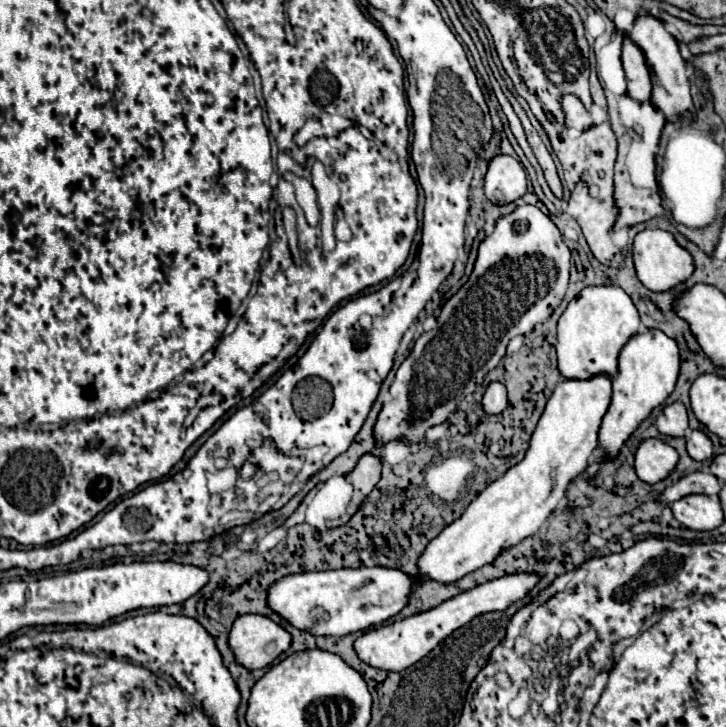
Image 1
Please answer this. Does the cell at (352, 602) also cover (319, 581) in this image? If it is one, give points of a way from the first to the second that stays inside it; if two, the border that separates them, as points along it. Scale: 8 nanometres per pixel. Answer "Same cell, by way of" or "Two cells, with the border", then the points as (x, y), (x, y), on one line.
Same cell, by way of (338, 585)

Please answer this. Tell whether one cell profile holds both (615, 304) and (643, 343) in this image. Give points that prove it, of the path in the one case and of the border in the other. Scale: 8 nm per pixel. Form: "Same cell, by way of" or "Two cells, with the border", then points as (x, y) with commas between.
Two cells, with the border (611, 379), (618, 373), (619, 355), (622, 351), (622, 348), (628, 343), (628, 340), (630, 340), (630, 338), (637, 336), (639, 333), (643, 331)

